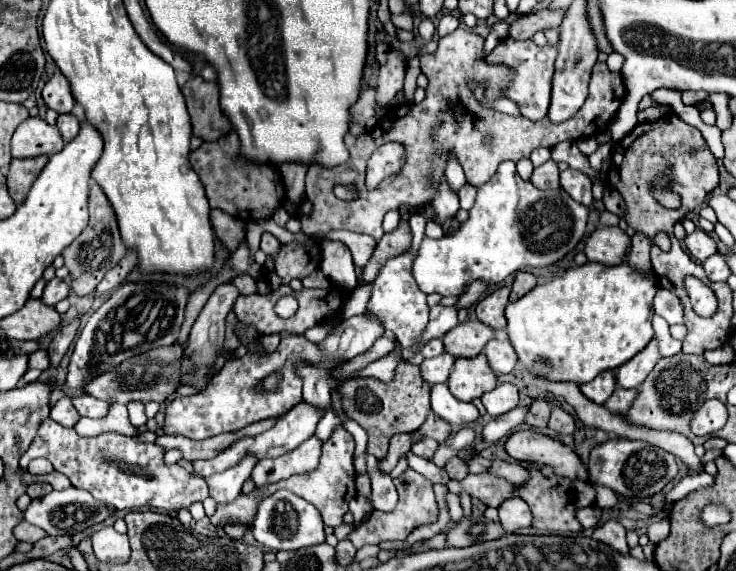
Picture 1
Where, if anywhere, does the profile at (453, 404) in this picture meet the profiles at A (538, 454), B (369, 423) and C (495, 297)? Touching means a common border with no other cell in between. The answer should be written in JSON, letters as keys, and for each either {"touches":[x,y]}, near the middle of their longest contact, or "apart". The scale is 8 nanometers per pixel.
{"A":"apart","B":{"touches":[430,397]},"C":"apart"}

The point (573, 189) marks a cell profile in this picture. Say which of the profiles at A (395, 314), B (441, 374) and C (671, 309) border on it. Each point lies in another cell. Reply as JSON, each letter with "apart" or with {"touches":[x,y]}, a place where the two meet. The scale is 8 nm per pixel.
{"A":"apart","B":"apart","C":"apart"}

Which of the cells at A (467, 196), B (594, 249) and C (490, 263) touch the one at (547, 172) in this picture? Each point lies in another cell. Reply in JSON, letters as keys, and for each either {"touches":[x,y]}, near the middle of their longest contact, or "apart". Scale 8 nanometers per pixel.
{"A":"apart","B":"apart","C":{"touches":[542,188]}}

